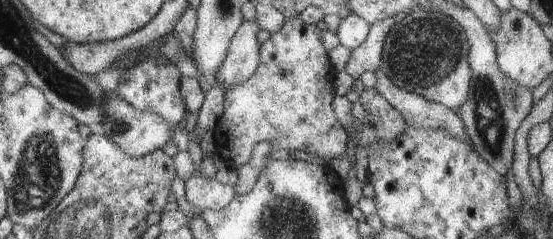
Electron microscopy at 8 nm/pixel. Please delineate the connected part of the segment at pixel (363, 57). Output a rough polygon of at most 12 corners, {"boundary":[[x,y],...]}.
{"boundary":[[398,19],[371,25],[367,38],[351,51],[344,71],[355,80],[382,68],[385,37]]}

